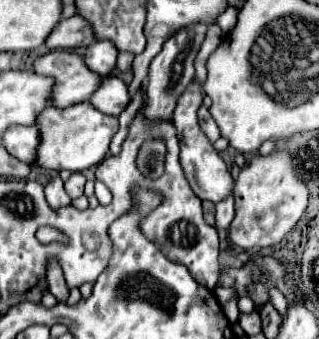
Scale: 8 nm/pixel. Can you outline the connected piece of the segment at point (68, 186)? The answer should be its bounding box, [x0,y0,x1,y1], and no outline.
[64,173,86,199]

